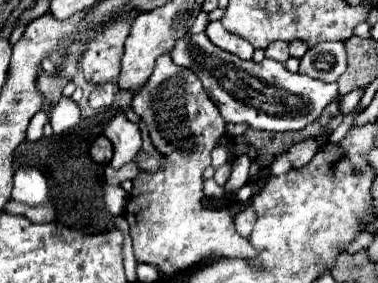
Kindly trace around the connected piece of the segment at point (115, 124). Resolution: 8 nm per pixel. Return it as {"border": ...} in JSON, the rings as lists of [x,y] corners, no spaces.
{"border":[[[118,114],[114,120],[110,120],[110,124],[104,128],[104,134],[114,144],[114,158],[110,162],[110,166],[114,170],[118,170],[130,162],[134,158],[134,154],[138,154],[142,148],[142,138],[140,138],[138,126],[134,122],[130,122],[124,114]]]}

